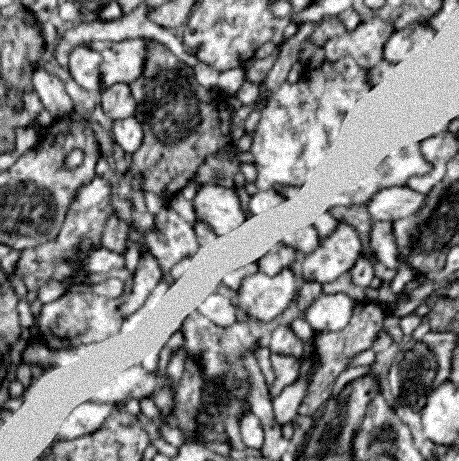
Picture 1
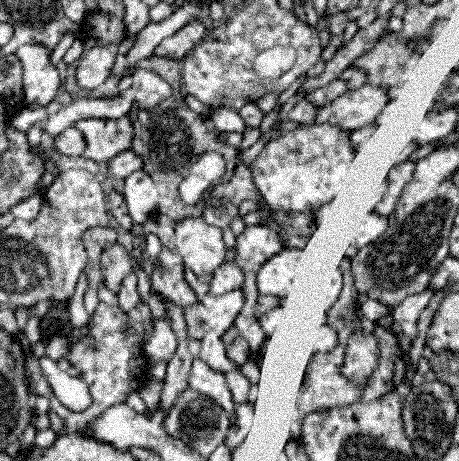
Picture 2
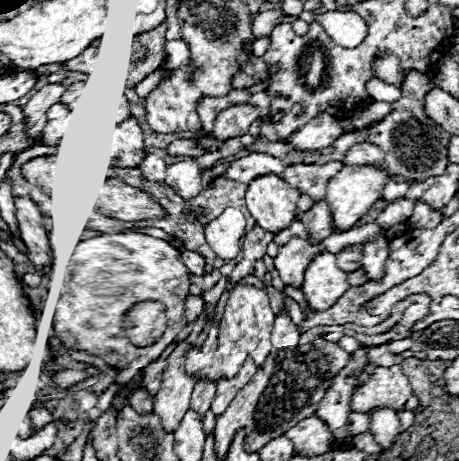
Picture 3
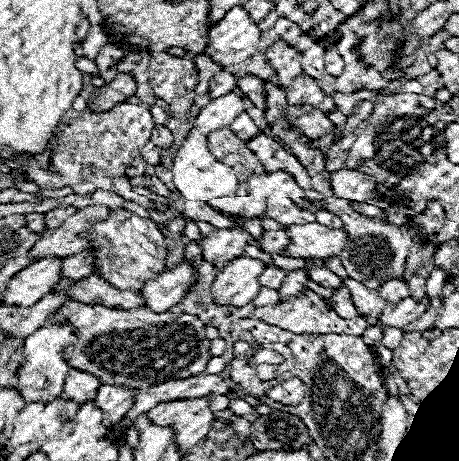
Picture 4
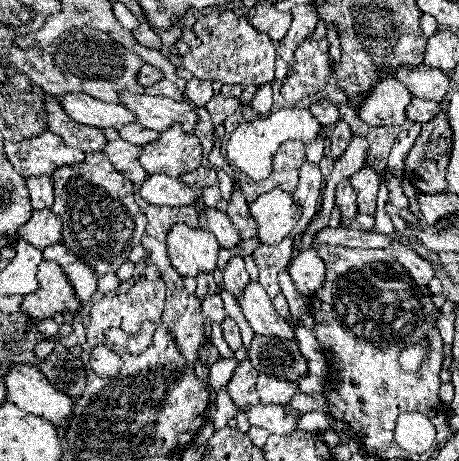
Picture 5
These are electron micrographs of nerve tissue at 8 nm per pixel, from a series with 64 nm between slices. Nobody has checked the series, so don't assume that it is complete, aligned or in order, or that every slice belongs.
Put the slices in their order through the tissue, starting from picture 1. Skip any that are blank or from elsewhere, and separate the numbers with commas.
1, 2, 3, 4, 5

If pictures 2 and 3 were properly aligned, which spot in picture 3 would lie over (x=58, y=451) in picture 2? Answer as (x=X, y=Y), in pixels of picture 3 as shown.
(x=389, y=0)

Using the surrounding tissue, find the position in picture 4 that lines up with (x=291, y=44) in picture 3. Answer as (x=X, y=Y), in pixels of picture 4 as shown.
(x=406, y=111)

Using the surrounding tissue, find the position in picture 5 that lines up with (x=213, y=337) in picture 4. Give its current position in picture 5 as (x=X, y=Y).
(x=130, y=258)

